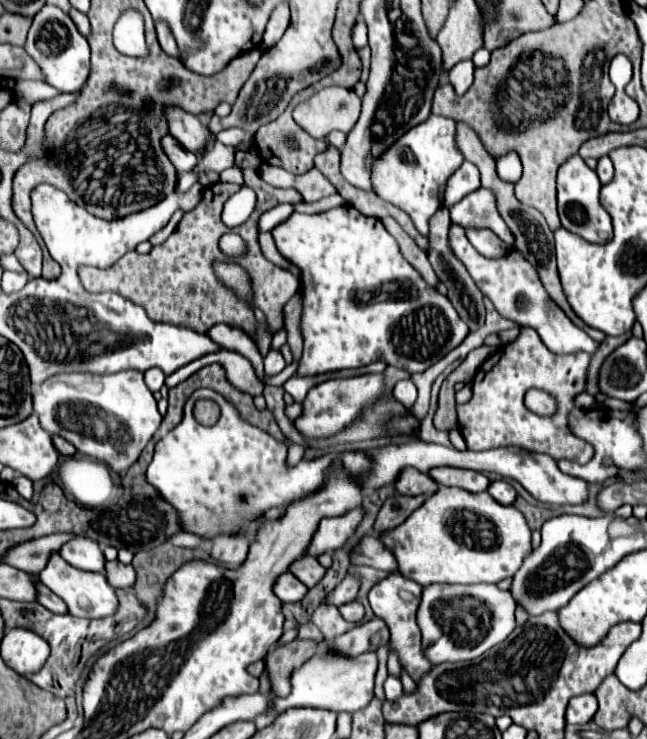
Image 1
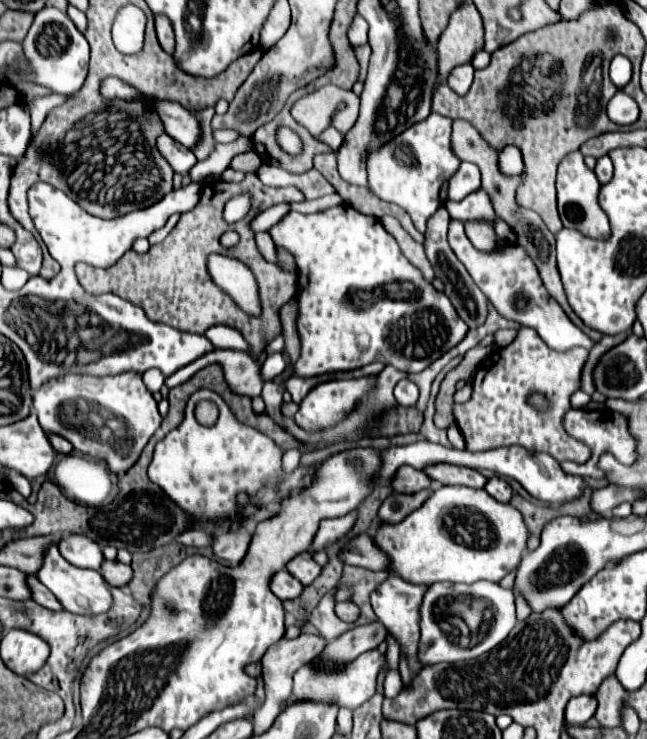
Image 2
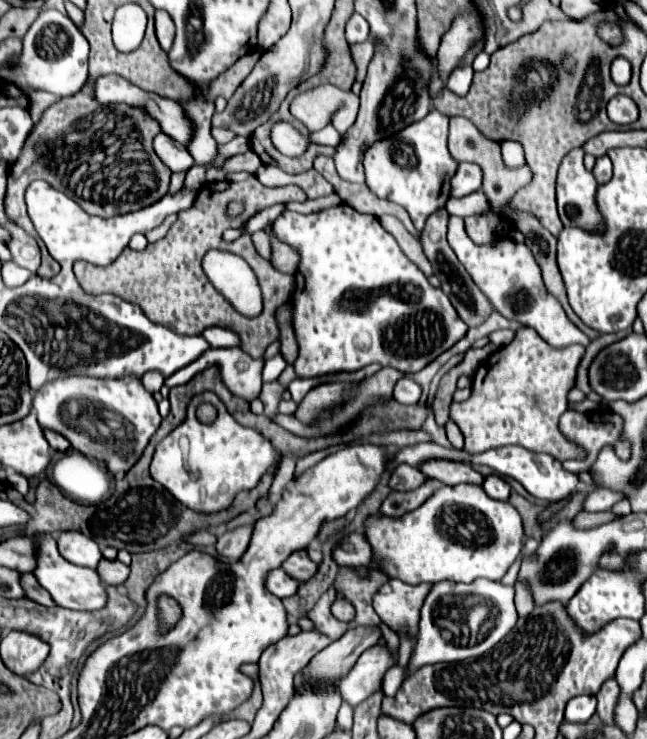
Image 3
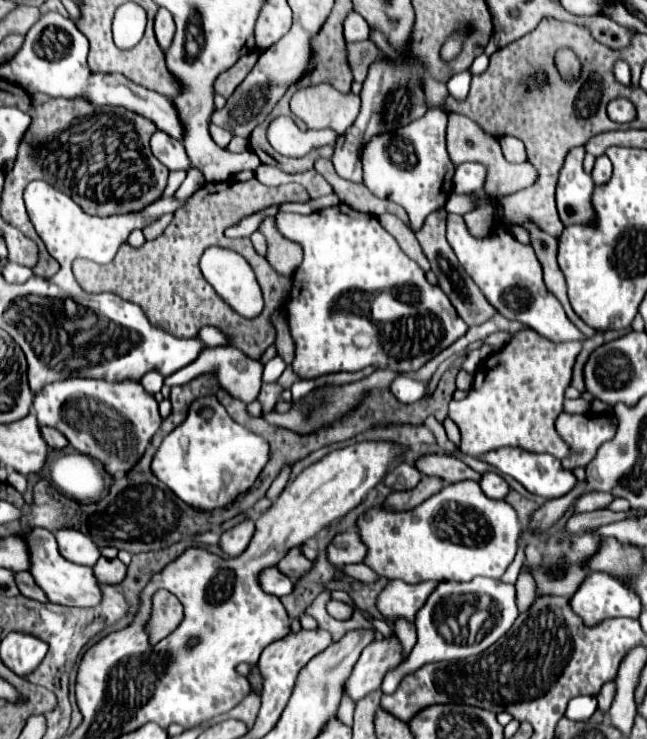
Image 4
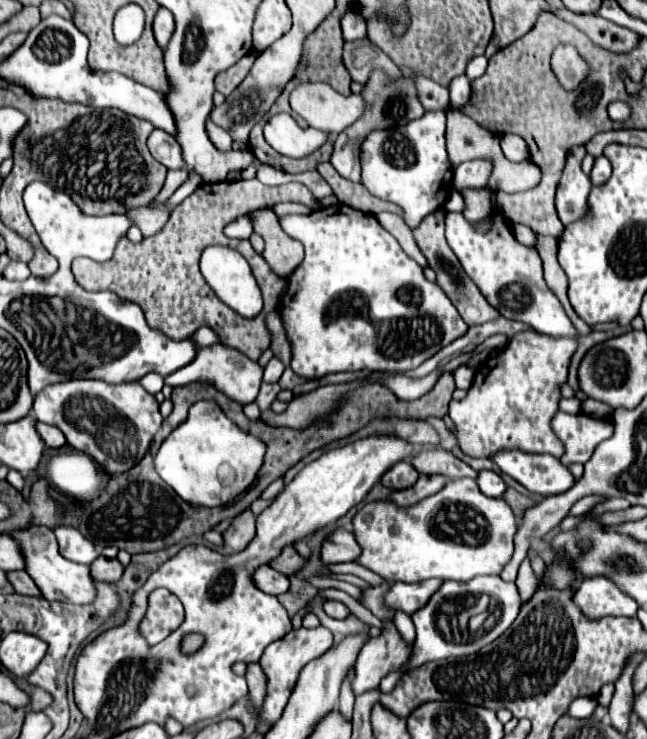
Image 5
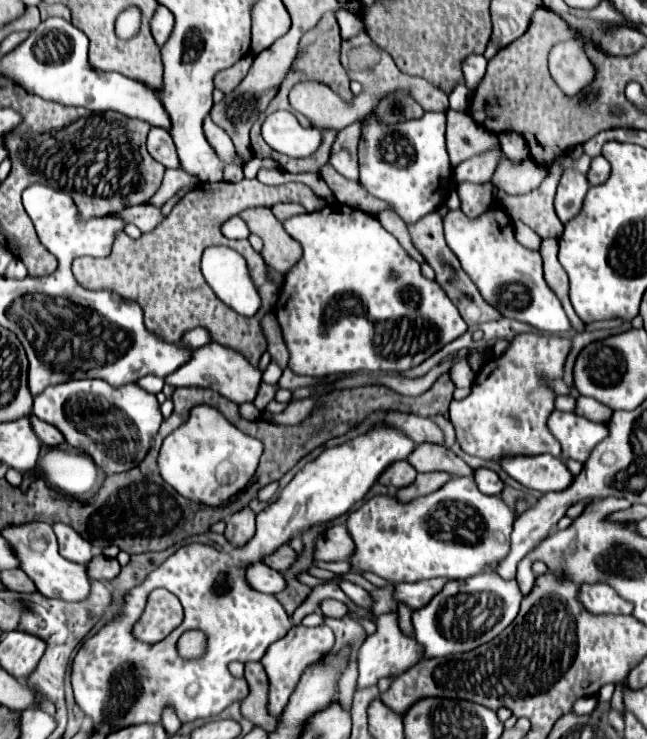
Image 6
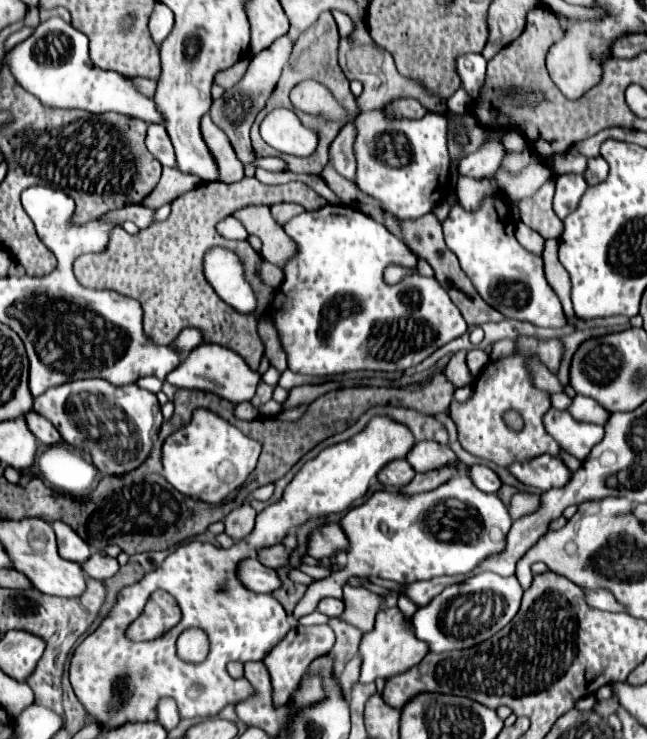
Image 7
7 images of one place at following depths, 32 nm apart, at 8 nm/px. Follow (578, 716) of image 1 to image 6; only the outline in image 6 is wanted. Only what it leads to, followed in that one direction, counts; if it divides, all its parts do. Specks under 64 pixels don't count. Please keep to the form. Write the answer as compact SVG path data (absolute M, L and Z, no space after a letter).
M585 696L574 702L572 712L576 712L576 714L590 714L592 710L595 710L597 704L598 700L595 696Z

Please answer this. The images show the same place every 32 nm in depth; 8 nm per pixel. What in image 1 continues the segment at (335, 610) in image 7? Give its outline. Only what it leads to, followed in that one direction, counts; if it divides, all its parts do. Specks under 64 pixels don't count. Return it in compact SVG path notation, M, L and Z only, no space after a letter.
M348 602L344 606L338 606L338 612L348 622L360 622L364 618L364 608L358 602Z

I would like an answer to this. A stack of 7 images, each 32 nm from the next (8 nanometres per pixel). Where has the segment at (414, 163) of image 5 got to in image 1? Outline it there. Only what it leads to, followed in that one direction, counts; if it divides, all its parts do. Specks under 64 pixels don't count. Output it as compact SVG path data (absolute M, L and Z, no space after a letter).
M430 114L430 118L412 130L404 134L400 140L396 140L388 152L384 152L380 158L374 158L372 162L372 188L374 192L402 208L410 214L416 230L420 234L428 234L428 220L432 214L442 206L444 200L444 186L448 178L454 174L454 170L464 162L462 154L456 148L454 132L456 122L452 118Z

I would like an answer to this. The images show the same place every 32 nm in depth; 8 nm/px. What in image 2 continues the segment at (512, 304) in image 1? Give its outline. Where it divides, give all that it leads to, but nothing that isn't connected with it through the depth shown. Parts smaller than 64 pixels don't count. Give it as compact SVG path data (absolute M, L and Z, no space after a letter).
M450 220L450 230L448 230L448 242L458 260L466 266L468 274L476 282L476 286L484 292L484 296L492 302L492 306L508 320L514 320L522 326L534 328L540 338L552 348L552 350L570 350L574 346L582 346L586 350L592 348L592 340L576 328L570 318L564 314L562 306L550 298L550 294L544 290L544 284L540 282L540 274L536 270L536 264L528 254L524 254L522 246L516 244L504 244L496 254L484 254L482 250L476 250L468 236L464 234L464 224Z

